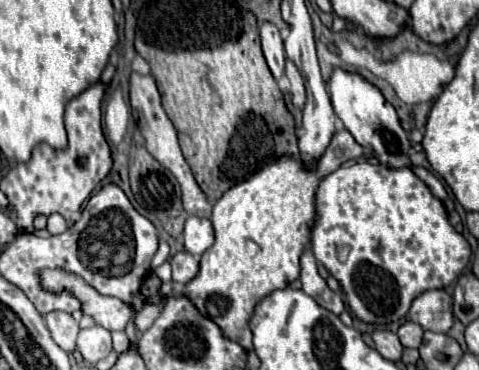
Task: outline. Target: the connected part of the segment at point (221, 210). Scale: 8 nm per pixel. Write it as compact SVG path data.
M337 131L311 169L307 169L301 159L283 155L263 165L261 171L253 173L243 183L233 185L213 207L211 223L215 229L215 243L203 253L199 273L187 283L185 295L203 315L217 321L229 339L237 341L247 351L253 351L249 321L257 303L299 279L301 255L309 247L309 233L317 217L317 187L323 177L343 165L343 157L335 157L333 149L341 149L345 161L363 157L363 147L355 143L351 133Z

